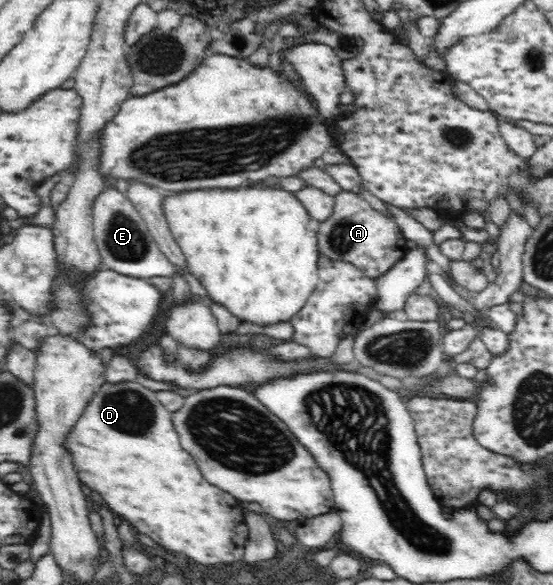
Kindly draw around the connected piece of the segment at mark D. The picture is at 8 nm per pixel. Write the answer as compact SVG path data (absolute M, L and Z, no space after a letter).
M136 380L106 381L92 396L87 407L84 417L76 423L76 429L68 433L68 453L72 453L78 477L86 487L98 493L116 515L128 519L138 531L152 537L167 551L210 565L242 559L244 549L240 549L240 541L246 543L248 529L244 525L240 503L202 477L198 465L182 449L170 423L170 413L156 399L156 391Z

